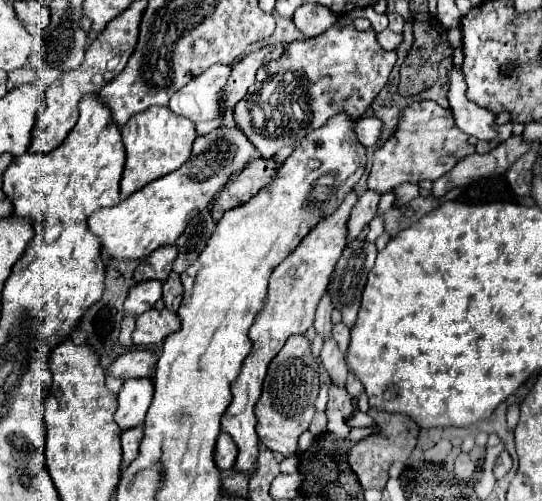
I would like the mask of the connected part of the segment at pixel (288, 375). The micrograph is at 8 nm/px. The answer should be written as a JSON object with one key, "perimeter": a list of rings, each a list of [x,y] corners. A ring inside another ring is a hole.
{"perimeter":[[[305,335],[289,337],[279,355],[271,361],[261,399],[255,405],[257,435],[261,445],[283,457],[295,457],[297,441],[307,431],[315,415],[315,399],[319,393],[319,365],[311,355],[311,343]]]}

